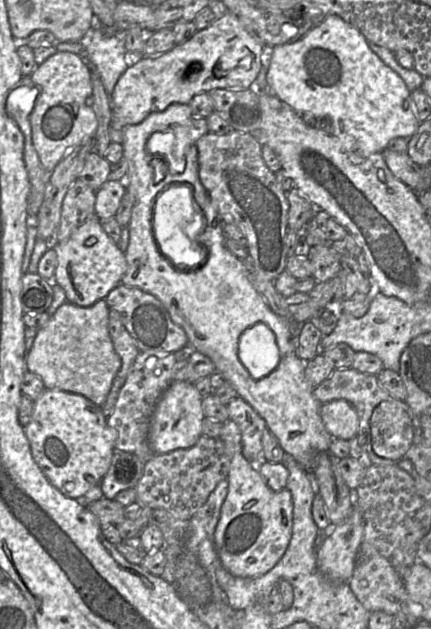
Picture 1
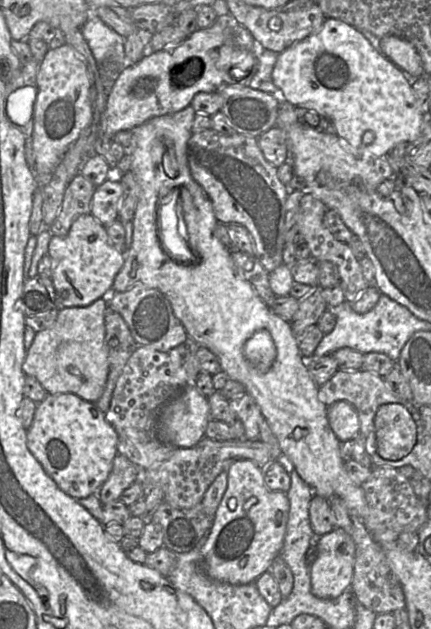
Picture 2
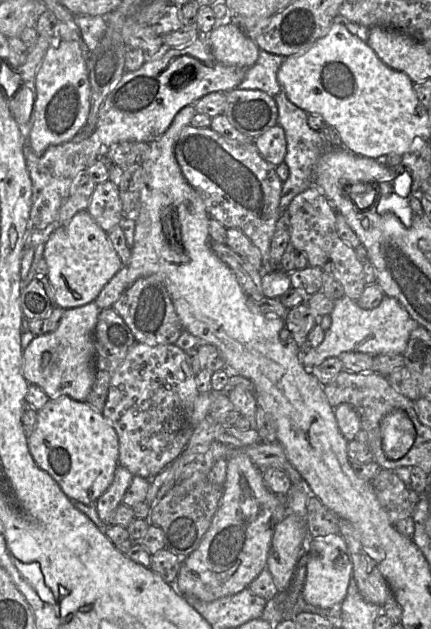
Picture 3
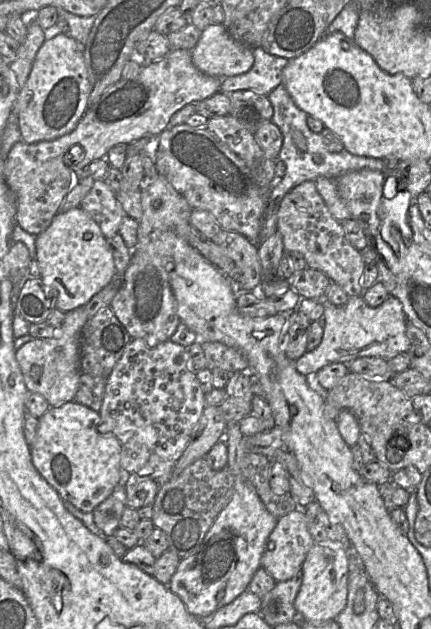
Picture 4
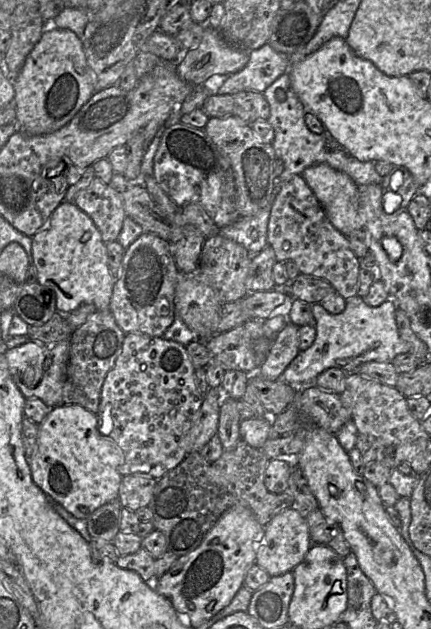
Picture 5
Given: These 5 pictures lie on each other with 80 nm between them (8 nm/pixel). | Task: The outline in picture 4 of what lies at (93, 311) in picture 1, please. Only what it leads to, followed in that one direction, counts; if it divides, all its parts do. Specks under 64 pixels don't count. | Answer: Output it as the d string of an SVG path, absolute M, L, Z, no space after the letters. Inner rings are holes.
M84 307L68 311L61 329L54 337L33 338L16 350L15 357L27 389L41 394L51 407L74 401L80 384L80 337L88 320Z

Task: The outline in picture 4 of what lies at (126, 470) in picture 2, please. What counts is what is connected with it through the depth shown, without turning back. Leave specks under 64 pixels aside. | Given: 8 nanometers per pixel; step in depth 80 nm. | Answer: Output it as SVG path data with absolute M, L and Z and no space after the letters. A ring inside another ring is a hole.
M121 467L121 479L112 494L93 511L97 527L107 536L112 536L121 526L120 520L126 504L126 482L130 473Z

